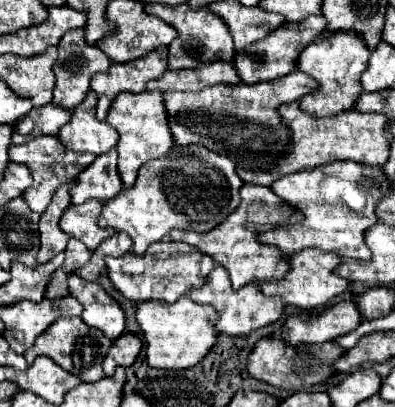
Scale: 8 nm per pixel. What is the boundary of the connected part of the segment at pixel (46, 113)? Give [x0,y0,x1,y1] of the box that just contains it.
[29,102,71,136]

